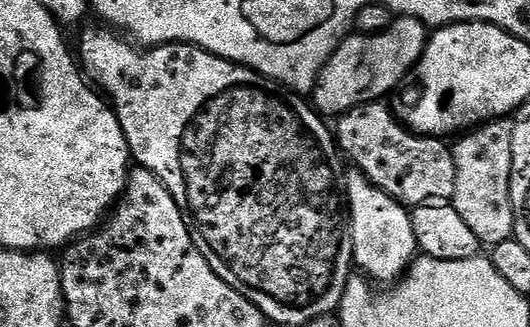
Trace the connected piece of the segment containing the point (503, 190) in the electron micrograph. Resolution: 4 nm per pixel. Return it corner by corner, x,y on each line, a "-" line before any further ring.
487,121
484,125
458,136
456,141
457,145
452,146
455,159
455,191
451,198
453,209
459,211
459,216
467,222
467,227
471,227
475,239
479,239
482,246
492,247
514,240
511,203
513,121

